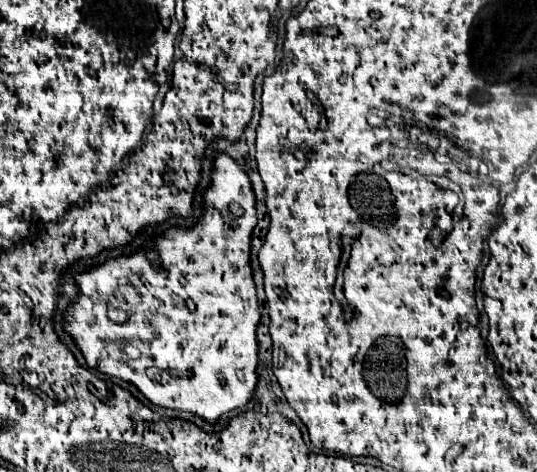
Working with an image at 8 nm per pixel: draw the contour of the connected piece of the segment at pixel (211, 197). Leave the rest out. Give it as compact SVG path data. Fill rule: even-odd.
M215 153L211 183L203 189L201 197L205 210L197 223L184 229L166 229L155 241L157 253L145 257L143 247L77 273L73 279L79 297L67 307L61 323L63 331L81 349L87 367L133 383L153 405L189 411L215 425L223 413L247 405L255 397L257 387L257 325L261 311L251 269L251 235L257 225L257 209L249 175L227 153ZM233 201L243 207L245 213L241 217L229 211ZM125 343L135 343L141 357L129 359L123 353Z

